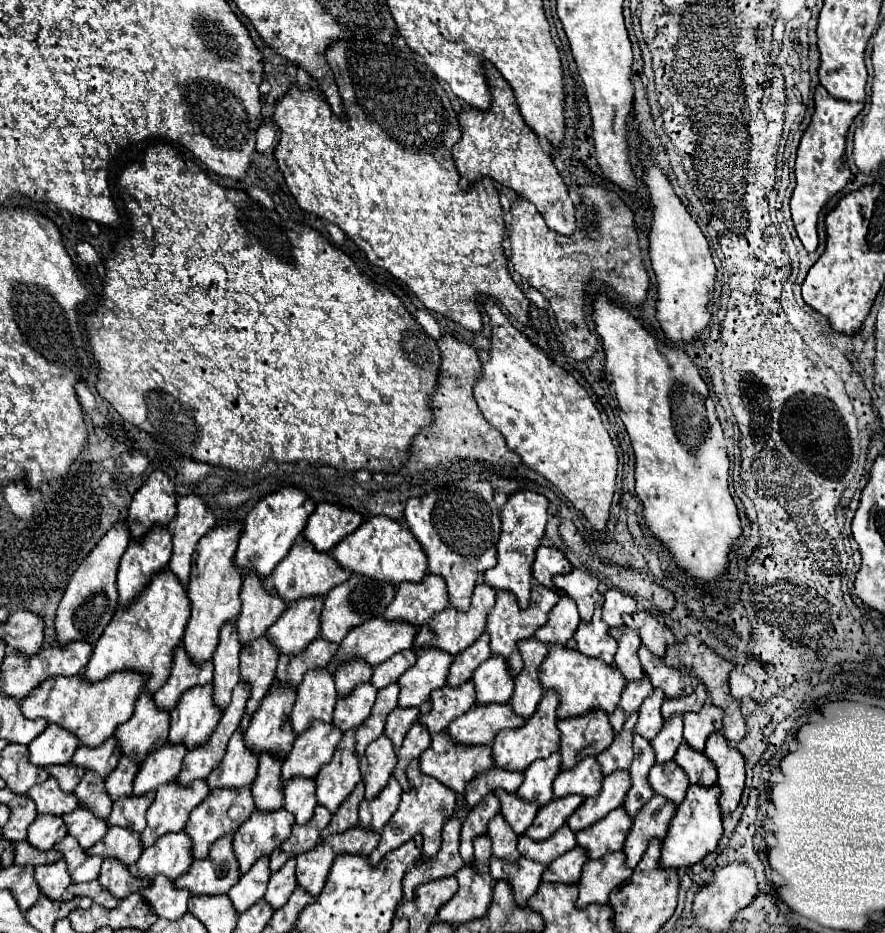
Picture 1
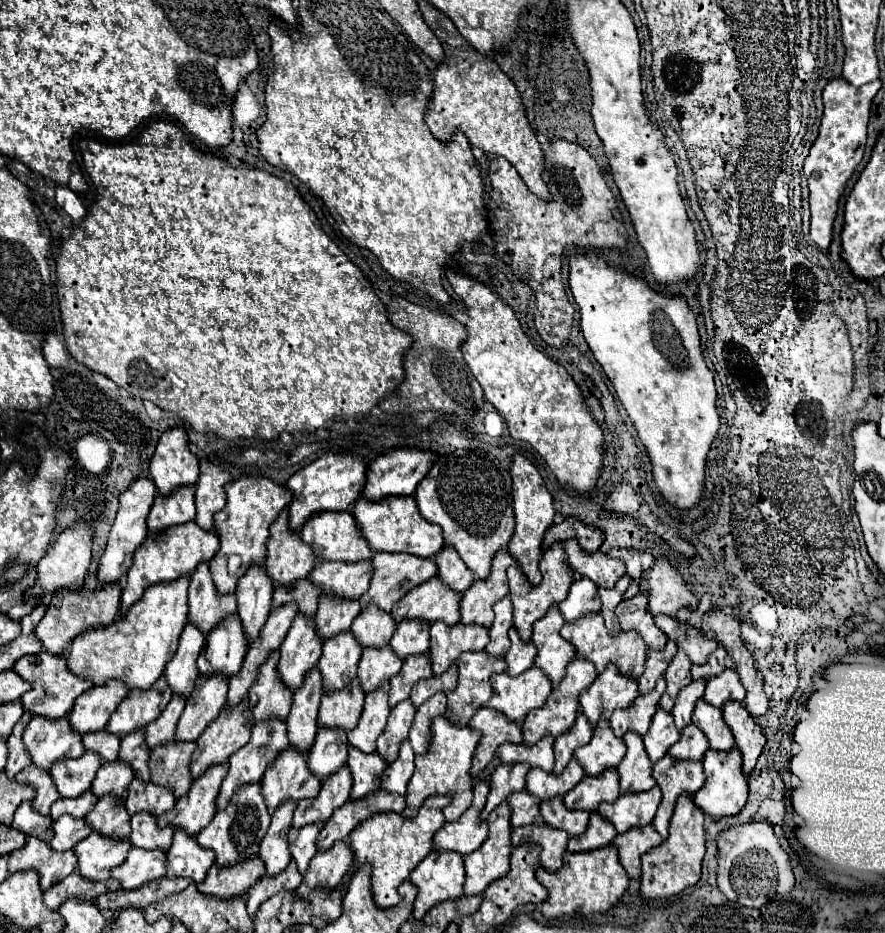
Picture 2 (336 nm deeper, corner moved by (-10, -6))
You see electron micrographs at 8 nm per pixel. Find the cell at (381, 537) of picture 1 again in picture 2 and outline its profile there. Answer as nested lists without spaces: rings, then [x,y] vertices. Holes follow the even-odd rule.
[[[412,495],[408,497],[384,497],[380,501],[370,501],[370,499],[358,499],[354,503],[354,517],[358,519],[360,527],[362,527],[362,535],[366,537],[368,545],[372,551],[388,551],[388,553],[410,553],[416,557],[428,557],[434,559],[442,547],[444,547],[444,539],[442,539],[442,527],[428,523],[418,507]]]

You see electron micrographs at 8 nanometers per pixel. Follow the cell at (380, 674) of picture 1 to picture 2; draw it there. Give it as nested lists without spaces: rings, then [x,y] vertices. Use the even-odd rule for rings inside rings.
[[[404,619],[398,623],[398,629],[390,641],[392,649],[398,657],[406,657],[412,653],[424,653],[430,647],[430,623],[424,619]]]

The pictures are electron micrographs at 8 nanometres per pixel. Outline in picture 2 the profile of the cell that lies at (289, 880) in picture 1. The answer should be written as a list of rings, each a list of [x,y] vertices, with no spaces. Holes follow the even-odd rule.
[[[310,823],[302,829],[290,829],[288,831],[288,841],[290,841],[290,853],[292,859],[298,865],[298,871],[304,875],[306,867],[310,863],[310,859],[316,855],[318,847],[316,847],[316,839],[320,829],[324,827],[324,823]]]

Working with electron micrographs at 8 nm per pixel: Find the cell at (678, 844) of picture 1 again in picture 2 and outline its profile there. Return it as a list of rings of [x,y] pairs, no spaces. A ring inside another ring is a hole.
[[[734,747],[730,751],[712,751],[712,749],[708,749],[702,763],[704,763],[704,771],[706,771],[706,783],[694,795],[696,805],[704,813],[708,813],[712,819],[736,815],[744,807],[746,797],[748,797],[748,779],[742,773],[742,753],[738,751],[738,747]]]

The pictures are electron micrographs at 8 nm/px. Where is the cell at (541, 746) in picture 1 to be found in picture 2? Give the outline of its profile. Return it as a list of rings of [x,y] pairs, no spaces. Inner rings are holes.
[[[574,657],[568,667],[566,667],[566,677],[552,687],[552,693],[548,697],[548,701],[540,707],[540,709],[534,709],[526,715],[524,723],[522,723],[522,731],[524,731],[524,743],[526,745],[534,745],[536,741],[540,741],[546,733],[550,735],[562,735],[570,729],[570,725],[574,725],[574,719],[576,719],[576,709],[578,709],[578,697],[580,693],[590,687],[590,683],[596,679],[596,667],[594,663],[590,663],[588,659],[582,659],[582,657]]]

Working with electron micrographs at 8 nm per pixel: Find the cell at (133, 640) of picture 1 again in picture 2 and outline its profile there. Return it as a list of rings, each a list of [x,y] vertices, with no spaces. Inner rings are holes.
[[[190,521],[186,525],[176,525],[170,527],[154,537],[146,537],[144,543],[134,551],[134,563],[126,573],[126,583],[124,583],[124,591],[122,591],[122,607],[120,611],[128,611],[130,605],[134,605],[146,587],[154,585],[154,583],[162,583],[162,581],[174,581],[182,575],[192,575],[194,567],[200,561],[212,559],[214,551],[218,551],[218,533],[214,529],[206,531],[202,527],[198,527],[196,521]]]

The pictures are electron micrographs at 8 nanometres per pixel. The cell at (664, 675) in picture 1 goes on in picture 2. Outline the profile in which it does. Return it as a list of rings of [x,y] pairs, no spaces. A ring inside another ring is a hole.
[[[654,615],[656,625],[668,635],[670,641],[674,641],[678,645],[678,649],[684,649],[686,655],[692,659],[694,665],[702,665],[706,663],[710,651],[714,651],[714,647],[718,647],[718,643],[714,639],[708,639],[700,633],[700,629],[688,625],[688,623],[680,623],[678,619],[670,617],[670,615]]]

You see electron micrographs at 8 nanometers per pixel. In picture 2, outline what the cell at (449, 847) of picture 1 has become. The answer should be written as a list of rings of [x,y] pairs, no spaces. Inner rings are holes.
[[[478,781],[474,785],[474,801],[460,815],[460,819],[452,823],[444,823],[442,829],[434,837],[434,849],[438,851],[458,851],[462,855],[478,849],[488,837],[488,825],[480,819],[480,813],[486,805],[488,783]]]

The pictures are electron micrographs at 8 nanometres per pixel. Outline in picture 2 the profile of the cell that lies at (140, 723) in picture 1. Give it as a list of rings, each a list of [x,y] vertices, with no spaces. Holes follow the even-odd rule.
[[[186,623],[184,631],[180,635],[176,655],[166,665],[166,671],[164,671],[164,677],[168,679],[172,693],[188,697],[190,691],[194,689],[194,681],[200,675],[200,671],[196,667],[196,659],[204,645],[204,637],[206,635],[202,631],[198,631],[198,627],[194,623]]]

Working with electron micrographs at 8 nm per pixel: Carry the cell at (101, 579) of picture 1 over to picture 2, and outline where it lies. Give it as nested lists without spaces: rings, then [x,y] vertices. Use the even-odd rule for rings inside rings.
[[[136,477],[134,483],[128,487],[128,491],[118,497],[118,499],[120,499],[120,507],[118,507],[118,515],[116,515],[116,521],[114,521],[114,525],[112,525],[112,529],[110,529],[108,543],[106,543],[106,549],[104,549],[100,567],[98,567],[98,583],[104,585],[104,583],[122,581],[124,573],[130,569],[134,551],[136,551],[138,545],[148,537],[146,517],[148,517],[148,513],[150,513],[150,507],[152,507],[154,497],[156,497],[156,487],[154,487],[154,483],[152,483],[150,479],[146,479],[146,477]]]

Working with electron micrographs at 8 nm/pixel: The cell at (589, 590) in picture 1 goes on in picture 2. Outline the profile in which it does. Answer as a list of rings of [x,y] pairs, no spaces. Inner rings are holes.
[[[576,539],[564,541],[564,549],[570,567],[580,575],[590,577],[598,587],[614,587],[614,583],[626,573],[622,559],[612,559],[602,551],[586,553],[584,549],[580,549]]]

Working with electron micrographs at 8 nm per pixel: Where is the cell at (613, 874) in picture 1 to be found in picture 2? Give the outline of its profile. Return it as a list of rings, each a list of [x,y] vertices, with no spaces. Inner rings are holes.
[[[644,825],[644,827],[632,827],[626,833],[620,833],[614,837],[614,845],[618,847],[618,857],[622,867],[632,879],[640,877],[640,857],[648,853],[652,847],[656,847],[662,841],[654,825]]]

